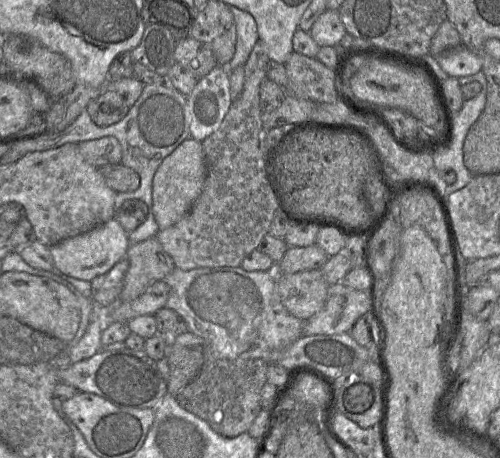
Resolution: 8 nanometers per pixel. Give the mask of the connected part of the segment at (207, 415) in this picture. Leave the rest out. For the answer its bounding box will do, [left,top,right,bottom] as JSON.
[175,359,268,438]

